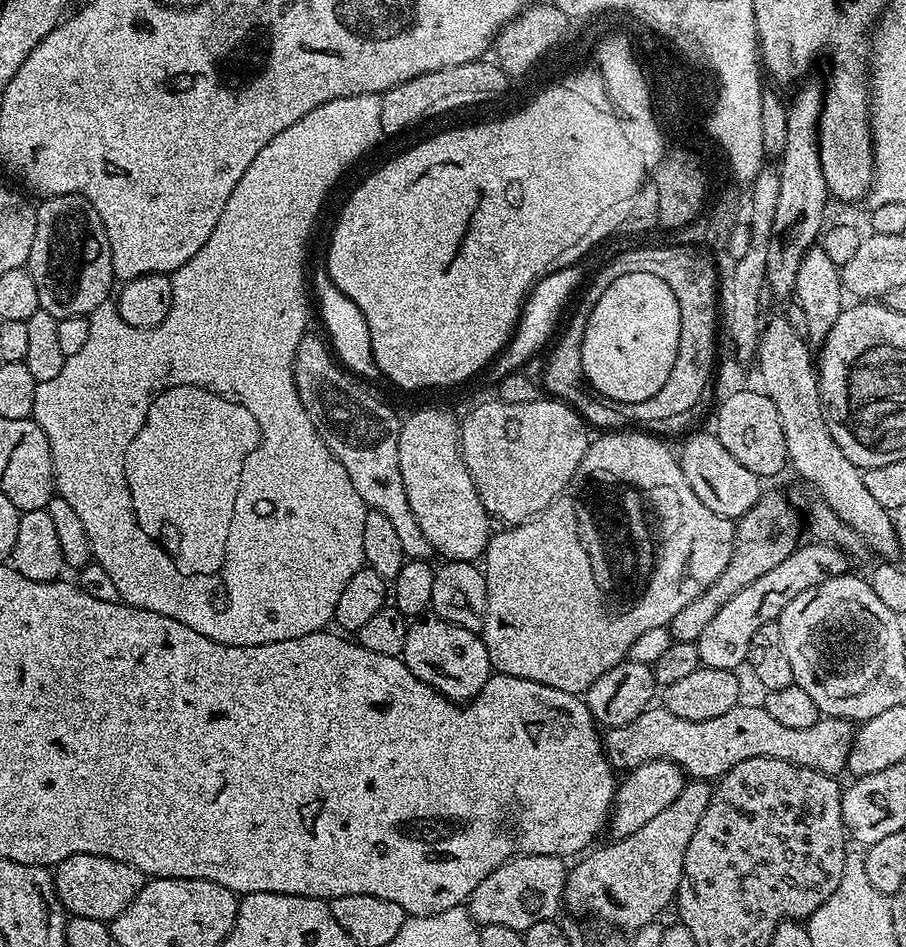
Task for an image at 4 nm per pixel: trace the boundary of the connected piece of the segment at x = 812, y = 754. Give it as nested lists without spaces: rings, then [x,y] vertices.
[[[747,702],[718,714],[718,718],[706,718],[706,722],[690,722],[670,714],[662,706],[647,708],[634,722],[626,722],[621,728],[610,728],[603,733],[604,754],[613,769],[631,770],[647,760],[669,760],[689,777],[705,782],[715,781],[746,758],[782,758],[818,770],[827,776],[839,777],[848,766],[852,739],[856,737],[853,721],[840,716],[824,716],[814,726],[794,730],[774,722],[763,706],[756,708]]]

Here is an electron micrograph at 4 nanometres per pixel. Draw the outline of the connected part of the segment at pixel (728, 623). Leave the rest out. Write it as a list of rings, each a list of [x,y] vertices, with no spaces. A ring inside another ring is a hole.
[[[801,543],[783,562],[778,562],[774,570],[762,574],[762,578],[754,578],[748,586],[742,586],[716,614],[706,622],[702,634],[696,639],[698,654],[703,667],[718,670],[736,670],[739,664],[745,663],[750,638],[761,628],[779,621],[782,610],[802,594],[802,590],[810,590],[810,586],[818,586],[818,582],[826,582],[830,578],[838,578],[849,571],[850,557],[838,546]]]

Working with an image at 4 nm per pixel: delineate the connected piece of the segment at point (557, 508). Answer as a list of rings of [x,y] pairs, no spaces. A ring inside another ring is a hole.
[[[612,430],[607,434],[600,434],[600,436],[589,443],[586,454],[582,458],[582,462],[578,466],[578,470],[574,474],[574,478],[570,478],[570,482],[560,491],[559,494],[554,498],[554,502],[550,502],[550,506],[546,506],[540,511],[537,516],[531,516],[529,520],[523,520],[520,524],[513,524],[511,526],[505,527],[503,530],[505,532],[500,532],[497,534],[489,535],[488,545],[484,551],[482,557],[482,571],[484,577],[486,578],[486,606],[488,607],[488,613],[484,619],[484,627],[482,629],[482,635],[484,638],[484,645],[488,651],[488,657],[492,663],[493,669],[499,675],[502,676],[513,676],[514,678],[526,678],[530,682],[542,682],[542,686],[554,686],[554,690],[566,690],[570,694],[575,696],[580,696],[581,694],[587,692],[588,688],[598,680],[602,678],[602,674],[606,674],[606,670],[610,670],[614,666],[618,666],[623,660],[628,659],[628,651],[630,646],[632,646],[638,638],[642,638],[642,634],[646,634],[646,630],[654,630],[655,628],[662,628],[669,624],[674,618],[674,614],[678,614],[678,610],[682,610],[682,606],[690,606],[690,602],[694,602],[694,598],[698,598],[698,594],[702,594],[702,590],[706,590],[708,587],[718,579],[721,574],[726,570],[726,566],[730,560],[730,554],[732,553],[732,538],[734,535],[734,524],[731,519],[719,516],[706,506],[702,504],[699,500],[697,494],[691,489],[687,482],[686,477],[684,477],[683,470],[680,466],[679,459],[673,454],[666,445],[663,444],[660,439],[655,435],[647,436],[647,431],[636,430],[640,432],[628,432],[629,430]]]

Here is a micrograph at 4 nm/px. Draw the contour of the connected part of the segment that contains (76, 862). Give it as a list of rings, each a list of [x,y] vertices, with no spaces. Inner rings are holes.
[[[74,854],[60,864],[55,865],[56,898],[65,913],[82,918],[98,918],[112,921],[122,914],[130,902],[144,889],[146,877],[134,866],[118,862],[114,858],[95,856],[94,854]]]

